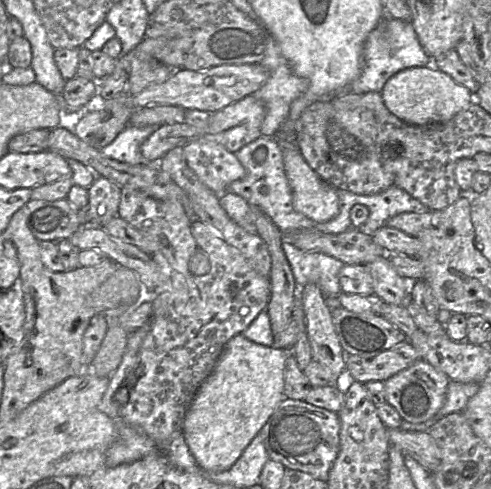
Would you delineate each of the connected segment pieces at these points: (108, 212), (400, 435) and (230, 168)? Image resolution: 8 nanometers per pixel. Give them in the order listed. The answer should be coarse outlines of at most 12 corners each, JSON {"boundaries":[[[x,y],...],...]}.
{"boundaries":[[[96,176],[88,187],[88,226],[118,215],[121,186]],[[388,429],[390,445],[430,473],[440,454],[428,432]],[[192,140],[183,155],[217,194],[246,174],[216,142]]]}

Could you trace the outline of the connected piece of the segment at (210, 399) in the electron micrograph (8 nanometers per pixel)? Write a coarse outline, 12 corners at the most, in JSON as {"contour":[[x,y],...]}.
{"contour":[[242,334],[196,392],[183,434],[229,470],[284,396],[288,352]]}

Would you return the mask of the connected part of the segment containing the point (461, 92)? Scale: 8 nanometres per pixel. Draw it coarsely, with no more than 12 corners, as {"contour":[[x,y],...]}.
{"contour":[[432,64],[399,71],[381,95],[413,125],[445,123],[474,93]]}

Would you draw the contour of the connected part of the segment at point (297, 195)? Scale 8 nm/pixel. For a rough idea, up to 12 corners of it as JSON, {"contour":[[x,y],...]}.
{"contour":[[298,149],[282,151],[294,209],[335,218],[337,189]]}

